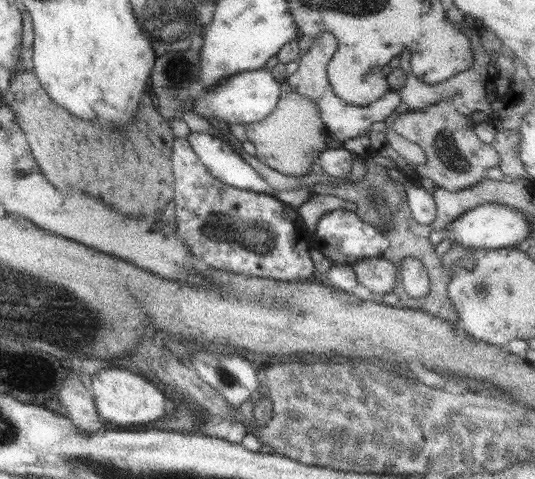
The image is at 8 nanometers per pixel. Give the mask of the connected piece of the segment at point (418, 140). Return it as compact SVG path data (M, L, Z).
M450 98L427 107L421 111L410 111L397 116L392 125L395 135L414 142L423 149L426 156L423 166L410 164L398 155L386 142L384 132L367 132L370 146L368 152L391 158L397 169L404 169L407 173L415 172L420 178L429 178L436 187L448 192L456 192L478 184L484 179L488 168L498 166L499 154L489 143L479 140L474 132L475 124L455 110Z

